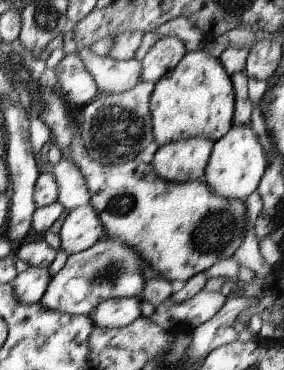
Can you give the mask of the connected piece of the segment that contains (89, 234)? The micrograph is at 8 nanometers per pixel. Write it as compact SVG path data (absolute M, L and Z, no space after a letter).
M91 204L71 210L59 230L61 250L67 252L67 256L89 250L103 236L105 228Z

